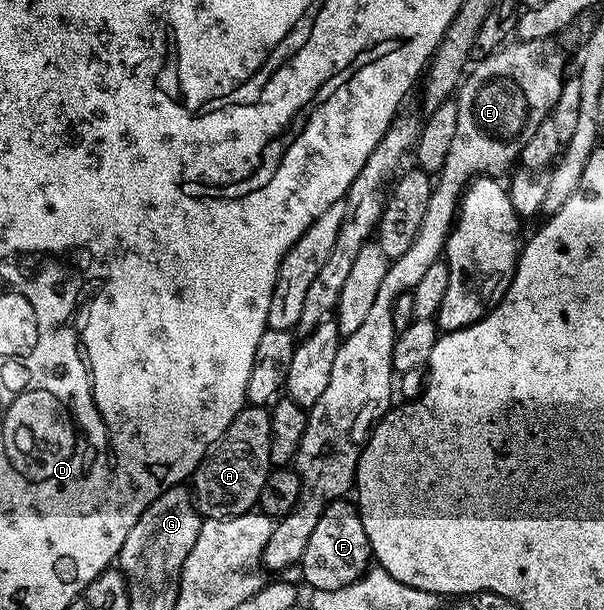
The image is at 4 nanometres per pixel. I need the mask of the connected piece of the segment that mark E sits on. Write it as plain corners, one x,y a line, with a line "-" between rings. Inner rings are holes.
509,42
484,60
477,62
461,78
454,95
458,105
458,125
455,126
454,141
450,141
450,153
446,156
446,165
438,172
438,178
435,180
430,205
426,205
426,217
422,217
422,229
418,229
414,245
410,245
410,249
406,249
402,257
389,262
386,278
382,280
382,285
374,297
374,305
362,320
362,325
358,325
355,333
343,336
338,353
334,353
334,365
330,369
330,385
326,385
326,390
322,392
322,397
318,397
316,404
307,408
306,433
302,437
302,445
294,460
294,470
300,474
300,501
289,515
275,524
273,533
266,542
262,563
270,570
284,571
291,563
292,566
299,564
302,553
306,553
306,541
310,541
310,533
314,533
314,525
318,525
318,517
324,512
324,508
336,499
345,498
353,490
356,466
369,437
372,436
372,428
393,406
392,353
398,334
392,320
394,301
398,301
402,293
416,287
418,281
422,281
423,275
430,270
430,265
434,265
441,258
444,245
448,242
448,232
452,230
452,224
458,214
458,204
464,188
481,175
496,177
501,174
499,171
506,170
511,163
515,164
522,153
522,145
530,141
530,133
538,129
543,119
551,116
564,88
566,76
564,76
563,57
556,51
547,55
544,50
546,47
543,43

